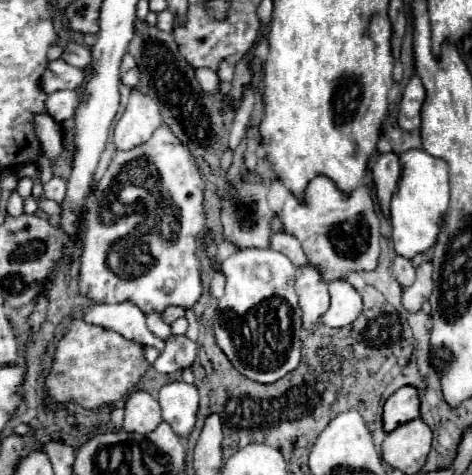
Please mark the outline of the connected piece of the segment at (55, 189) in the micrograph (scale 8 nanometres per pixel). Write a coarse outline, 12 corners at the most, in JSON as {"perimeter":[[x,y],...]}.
{"perimeter":[[60,177],[44,183],[44,195],[60,203],[66,183]]}

